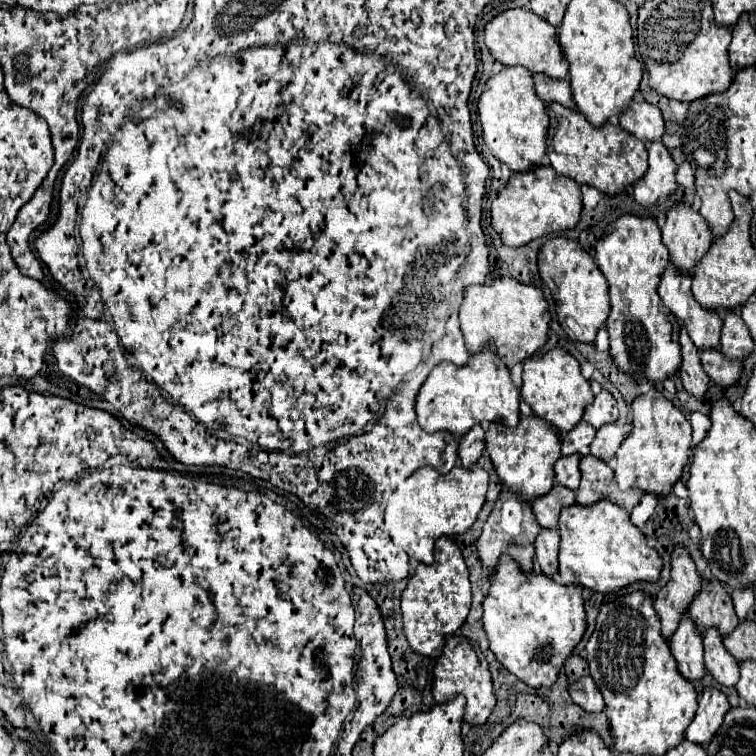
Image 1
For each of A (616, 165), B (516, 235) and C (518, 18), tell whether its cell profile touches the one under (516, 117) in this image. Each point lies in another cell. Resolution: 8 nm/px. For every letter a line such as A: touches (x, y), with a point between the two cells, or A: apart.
A: touches (548, 127)
B: touches (528, 169)
C: touches (520, 66)

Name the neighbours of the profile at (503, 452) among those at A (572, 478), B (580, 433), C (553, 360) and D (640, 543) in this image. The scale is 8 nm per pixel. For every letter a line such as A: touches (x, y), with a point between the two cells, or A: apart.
A: touches (554, 471)
B: touches (560, 444)
C: touches (547, 422)
D: apart

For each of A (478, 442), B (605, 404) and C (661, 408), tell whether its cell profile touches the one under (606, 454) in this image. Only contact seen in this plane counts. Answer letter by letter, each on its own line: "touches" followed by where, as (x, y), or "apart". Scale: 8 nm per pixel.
A: apart
B: touches (607, 424)
C: touches (619, 446)

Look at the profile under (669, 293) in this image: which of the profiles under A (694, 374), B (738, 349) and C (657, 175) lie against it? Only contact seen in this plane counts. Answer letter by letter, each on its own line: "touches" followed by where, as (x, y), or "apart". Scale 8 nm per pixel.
A: touches (690, 338)
B: touches (720, 332)
C: apart

